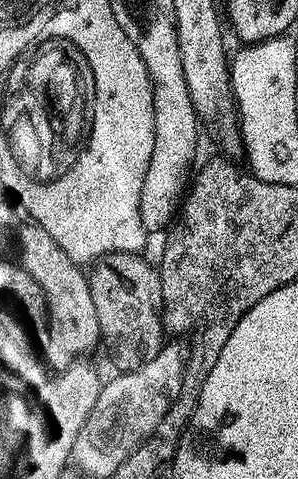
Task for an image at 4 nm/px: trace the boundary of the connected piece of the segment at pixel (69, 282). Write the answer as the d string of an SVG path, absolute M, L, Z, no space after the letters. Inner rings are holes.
M26 222L19 228L19 248L23 251L21 266L30 273L31 277L42 287L43 296L47 299L47 309L51 325L47 328L47 354L45 350L45 364L51 370L66 370L76 363L78 356L91 352L95 347L100 347L101 331L99 325L99 314L95 305L95 295L91 293L91 282L88 273L79 269L80 265L71 258L66 249L55 241L55 236L49 234L37 222Z

